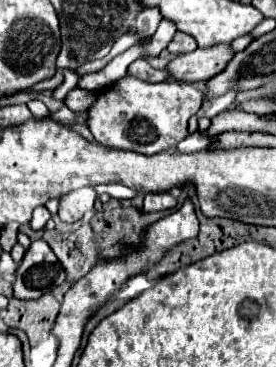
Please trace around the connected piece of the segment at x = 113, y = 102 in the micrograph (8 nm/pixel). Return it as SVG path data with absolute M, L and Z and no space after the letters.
M122 77L112 87L106 87L98 91L98 101L88 109L88 127L94 135L94 139L106 147L112 149L124 149L124 151L136 151L144 155L156 155L158 151L174 149L182 139L188 135L188 119L196 115L196 111L202 107L202 91L196 89L190 83L182 81L170 81L170 83L146 83L136 77Z

